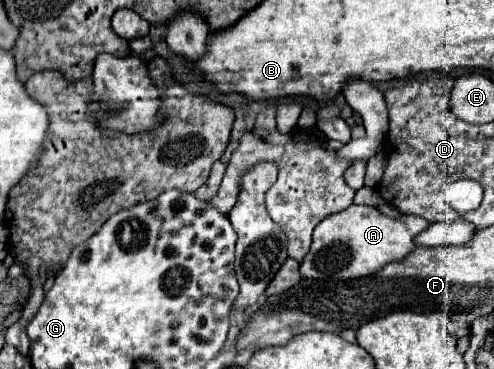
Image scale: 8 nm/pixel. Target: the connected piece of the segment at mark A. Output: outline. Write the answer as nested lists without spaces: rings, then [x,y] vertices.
[[[351,204],[347,210],[327,216],[313,232],[313,244],[307,258],[301,262],[301,274],[305,278],[323,280],[347,280],[363,278],[383,270],[391,262],[405,260],[413,250],[417,250],[415,236],[431,226],[429,220],[413,214],[403,214],[401,218],[391,218],[381,214],[371,206]]]

